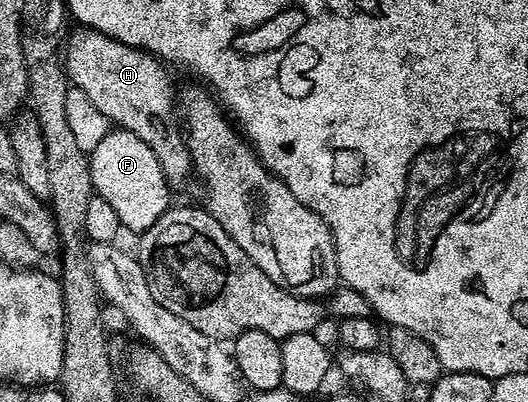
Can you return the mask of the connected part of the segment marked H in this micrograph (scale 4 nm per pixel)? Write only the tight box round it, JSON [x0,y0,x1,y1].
[62,27,194,186]

